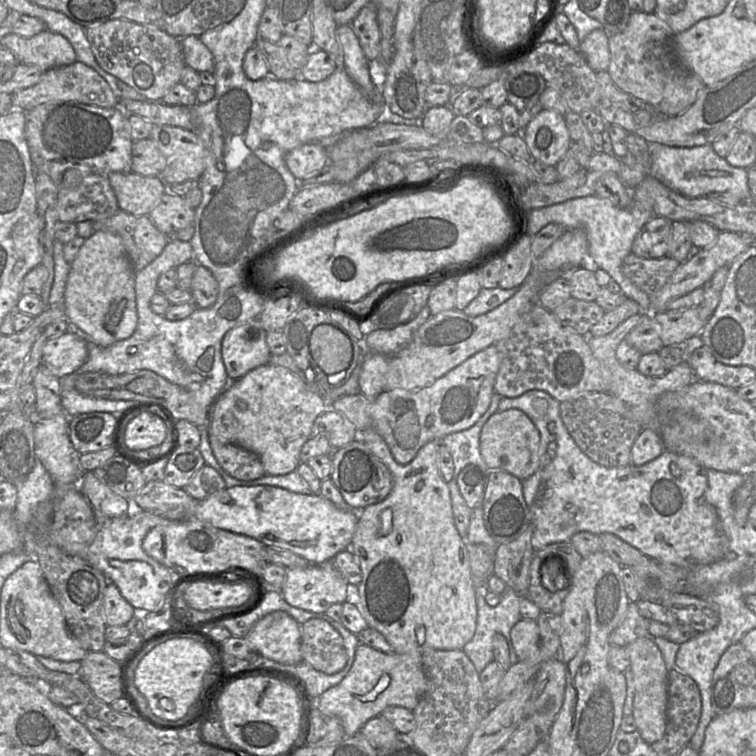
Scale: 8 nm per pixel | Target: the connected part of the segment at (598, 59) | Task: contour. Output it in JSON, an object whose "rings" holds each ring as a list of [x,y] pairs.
{"rings":[[[603,29],[589,33],[579,46],[580,53],[595,72],[607,71],[610,64],[610,35]]]}

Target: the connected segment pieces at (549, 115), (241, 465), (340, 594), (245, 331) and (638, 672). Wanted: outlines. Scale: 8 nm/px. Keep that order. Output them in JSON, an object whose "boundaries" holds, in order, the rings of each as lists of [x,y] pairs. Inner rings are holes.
{"boundaries":[[[[543,109],[522,130],[534,161],[556,166],[570,149],[572,140],[564,115]]],[[[208,426],[208,437],[209,437],[209,442],[211,445],[211,449],[213,451],[213,454],[215,456],[215,458],[217,459],[217,461],[219,462],[220,466],[232,477],[238,479],[238,480],[244,480],[244,481],[251,481],[251,480],[255,480],[258,479],[260,477],[262,477],[263,475],[265,475],[265,470],[263,467],[263,464],[260,460],[260,458],[258,457],[257,454],[253,453],[252,451],[249,451],[241,446],[235,445],[235,444],[230,444],[230,443],[223,443],[220,440],[218,440],[214,434],[212,434],[209,431],[209,426]]],[[[332,560],[286,569],[281,594],[291,606],[322,613],[332,604],[346,601],[348,582],[334,567]]],[[[259,319],[232,328],[222,340],[222,359],[230,380],[237,380],[249,371],[268,364],[271,351],[266,342],[267,331]]],[[[651,638],[637,639],[628,644],[625,649],[630,659],[629,670],[635,685],[631,716],[642,739],[652,745],[663,737],[666,729],[669,671],[662,653]]]]}

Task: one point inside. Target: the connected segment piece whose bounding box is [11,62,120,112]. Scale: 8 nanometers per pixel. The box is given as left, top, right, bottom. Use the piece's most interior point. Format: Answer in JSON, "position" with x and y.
{"position":[77,82]}

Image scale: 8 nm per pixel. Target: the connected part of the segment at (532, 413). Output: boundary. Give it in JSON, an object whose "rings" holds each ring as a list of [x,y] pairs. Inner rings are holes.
{"rings":[[[530,390],[519,397],[503,397],[499,402],[497,411],[520,409],[533,421],[540,432],[540,455],[544,465],[551,459],[551,456],[545,453],[547,445],[555,441],[555,436],[549,430],[548,424],[552,421],[563,423],[559,406],[560,402],[547,392]]]}

